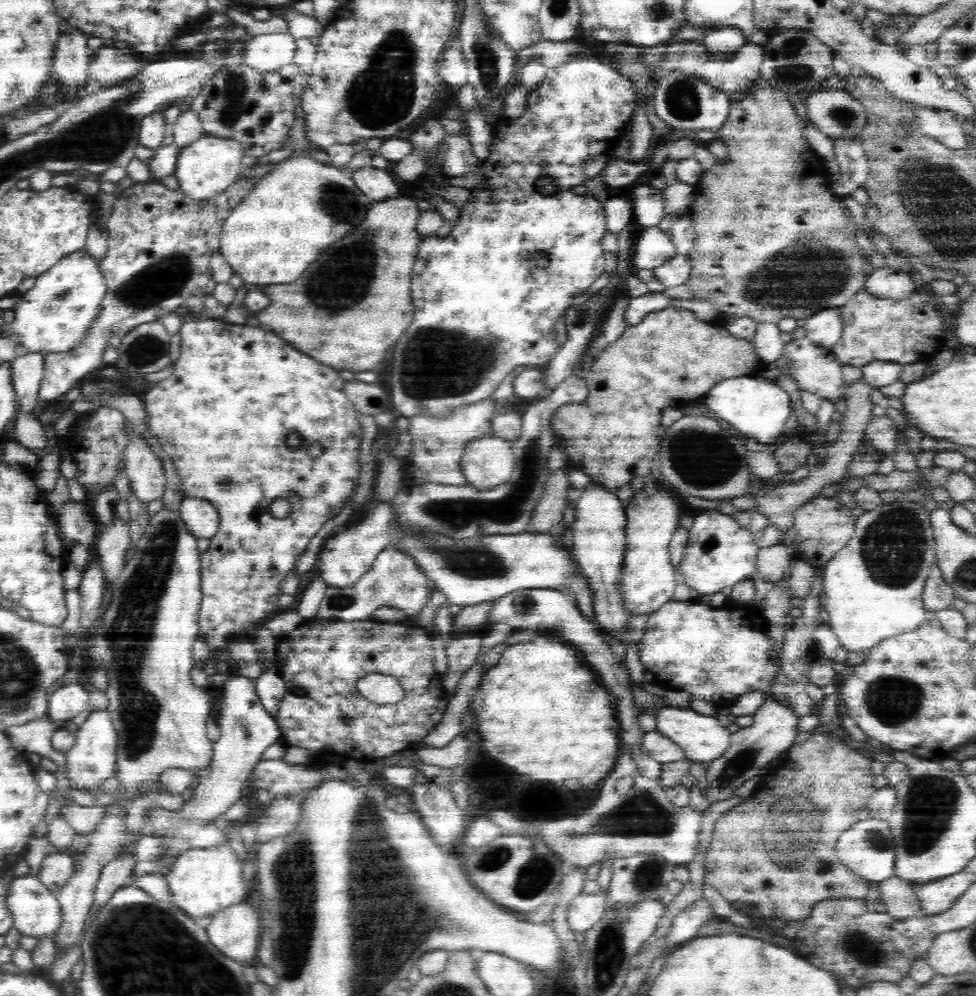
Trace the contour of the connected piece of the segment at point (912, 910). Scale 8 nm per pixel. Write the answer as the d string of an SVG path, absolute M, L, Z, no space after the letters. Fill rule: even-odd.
M890 877L878 883L878 890L874 888L875 899L886 905L886 912L904 920L922 914L921 902L916 889L911 883L900 877Z

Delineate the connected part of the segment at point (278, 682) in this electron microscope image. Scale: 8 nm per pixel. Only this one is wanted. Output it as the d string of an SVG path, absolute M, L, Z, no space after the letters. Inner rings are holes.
M275 666L269 670L256 672L255 689L268 714L276 716L282 696L285 694L285 680L280 677Z

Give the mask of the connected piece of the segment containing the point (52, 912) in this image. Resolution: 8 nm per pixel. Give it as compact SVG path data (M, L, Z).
M24 875L13 877L9 884L6 904L10 914L13 916L13 926L22 935L40 938L53 938L61 925L62 911L55 893L48 890L37 875Z

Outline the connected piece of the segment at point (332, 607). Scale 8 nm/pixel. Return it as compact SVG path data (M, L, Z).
M388 546L378 558L374 565L356 582L348 587L330 587L328 586L324 599L313 619L319 624L328 622L352 622L369 618L372 612L381 606L400 608L407 614L407 619L412 616L418 616L431 598L431 585L426 577L426 573L418 567L416 560Z

